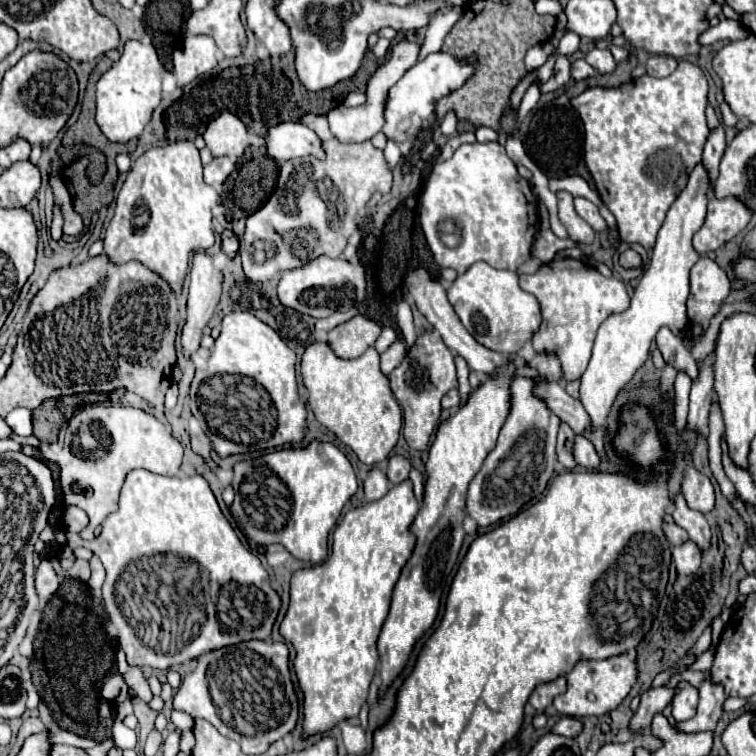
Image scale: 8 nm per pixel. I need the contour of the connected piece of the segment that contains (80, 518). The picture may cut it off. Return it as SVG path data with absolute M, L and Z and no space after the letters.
M69 505L65 509L65 513L63 513L63 523L65 523L67 531L81 531L81 529L85 529L89 525L89 517L87 517L87 513L83 509Z

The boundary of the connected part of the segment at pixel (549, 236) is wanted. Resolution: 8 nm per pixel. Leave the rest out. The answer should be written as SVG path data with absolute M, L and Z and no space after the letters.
M543 229L543 231L539 231L539 235L537 235L535 243L533 243L531 255L537 257L543 263L549 263L557 255L557 251L567 249L567 247L575 247L575 243L571 239L555 237L555 233L551 229Z

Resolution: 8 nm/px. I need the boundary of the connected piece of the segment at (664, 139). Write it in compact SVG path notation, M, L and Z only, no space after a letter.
M679 61L677 69L669 77L655 79L643 75L619 87L587 87L581 95L571 99L571 105L583 121L585 165L595 179L603 203L617 219L621 241L653 249L661 221L677 193L685 187L689 169L701 161L701 149L709 135L705 121L707 79L703 71L691 61Z

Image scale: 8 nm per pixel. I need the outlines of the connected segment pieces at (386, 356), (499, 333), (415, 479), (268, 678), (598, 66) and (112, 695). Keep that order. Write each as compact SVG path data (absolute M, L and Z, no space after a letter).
M397 337L397 341L381 353L381 371L385 375L389 375L399 363L401 363L401 353L405 351L405 341L401 337Z
M477 261L465 273L457 275L447 289L447 299L465 329L469 329L469 333L481 341L481 345L499 353L517 353L525 341L529 341L541 321L537 299L521 289L517 283L517 273L493 269L485 261Z
M412 468L409 478L413 484L413 491L416 499L421 503L424 493L424 476L416 469Z
M251 639L251 641L243 641L237 645L229 645L229 647L215 649L201 655L197 667L189 675L185 675L185 679L181 681L181 687L173 699L173 707L189 713L191 717L207 719L221 735L237 741L245 753L251 753L251 755L265 753L271 743L275 743L277 739L293 731L299 717L299 707L297 707L297 699L295 699L293 683L289 675L287 645L275 643L275 641Z
M595 47L585 55L585 59L597 73L613 73L615 67L617 67L617 63L615 63L609 49L597 49Z
M115 673L111 677L105 677L99 685L99 695L109 701L109 703L121 703L127 699L127 683L125 683L125 677L121 673Z

